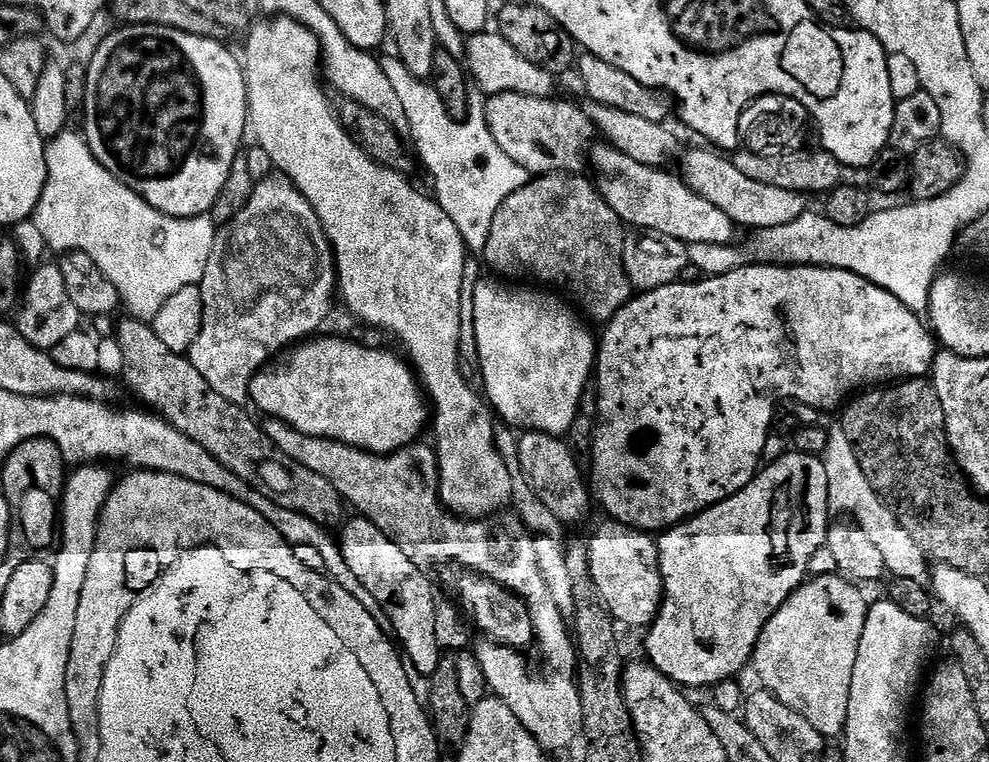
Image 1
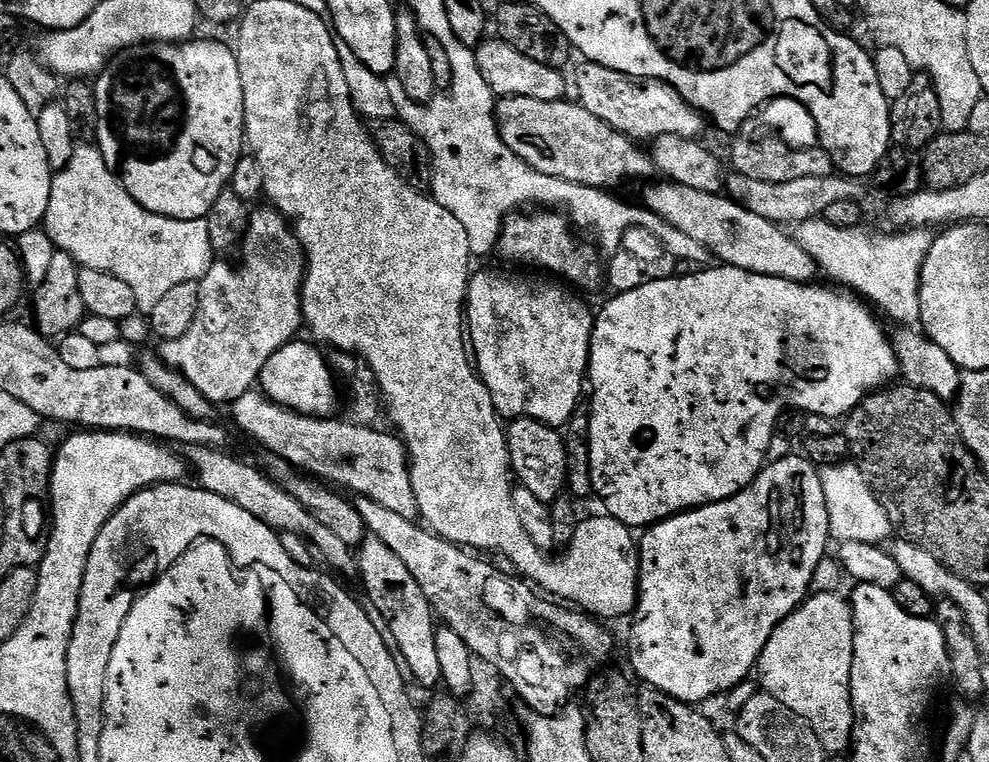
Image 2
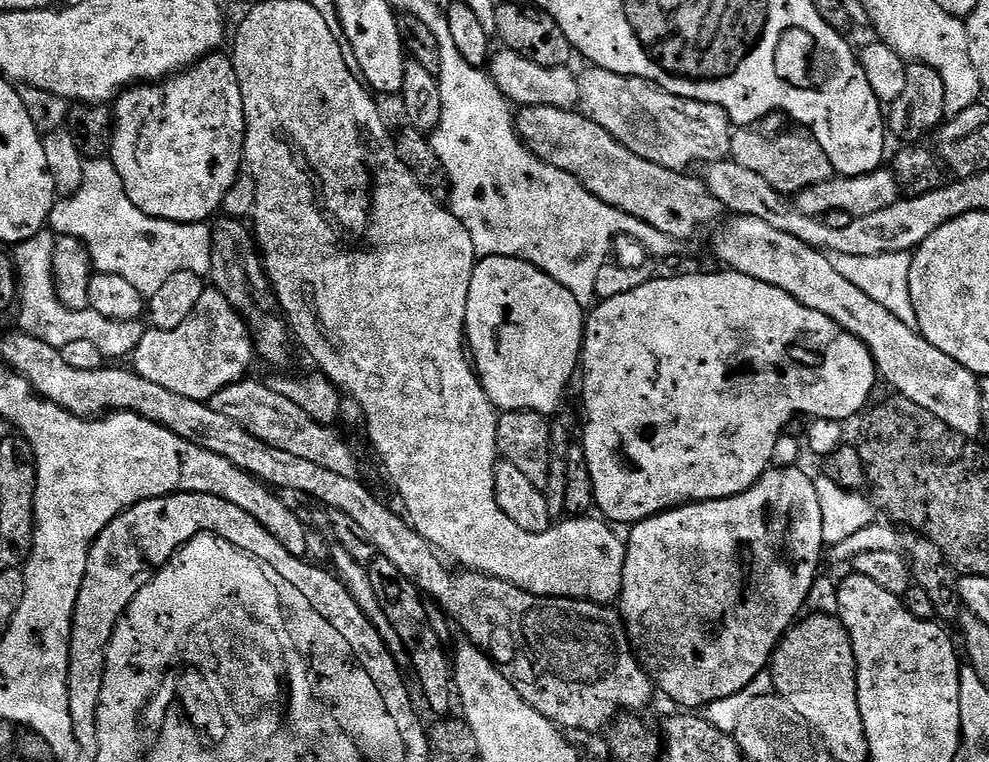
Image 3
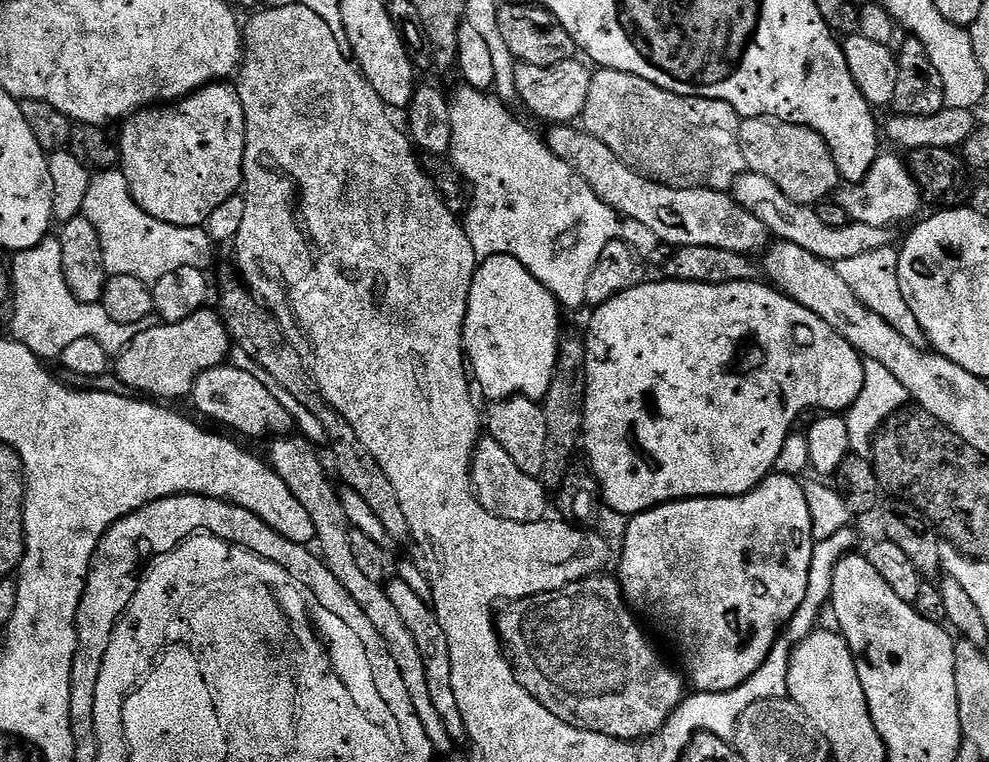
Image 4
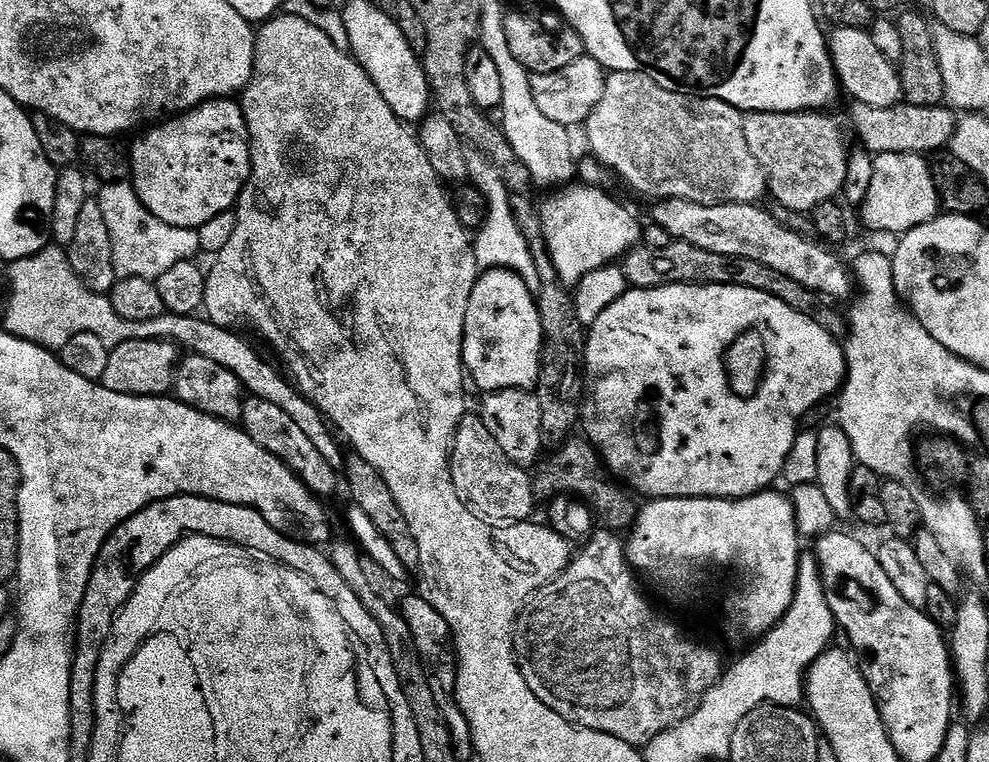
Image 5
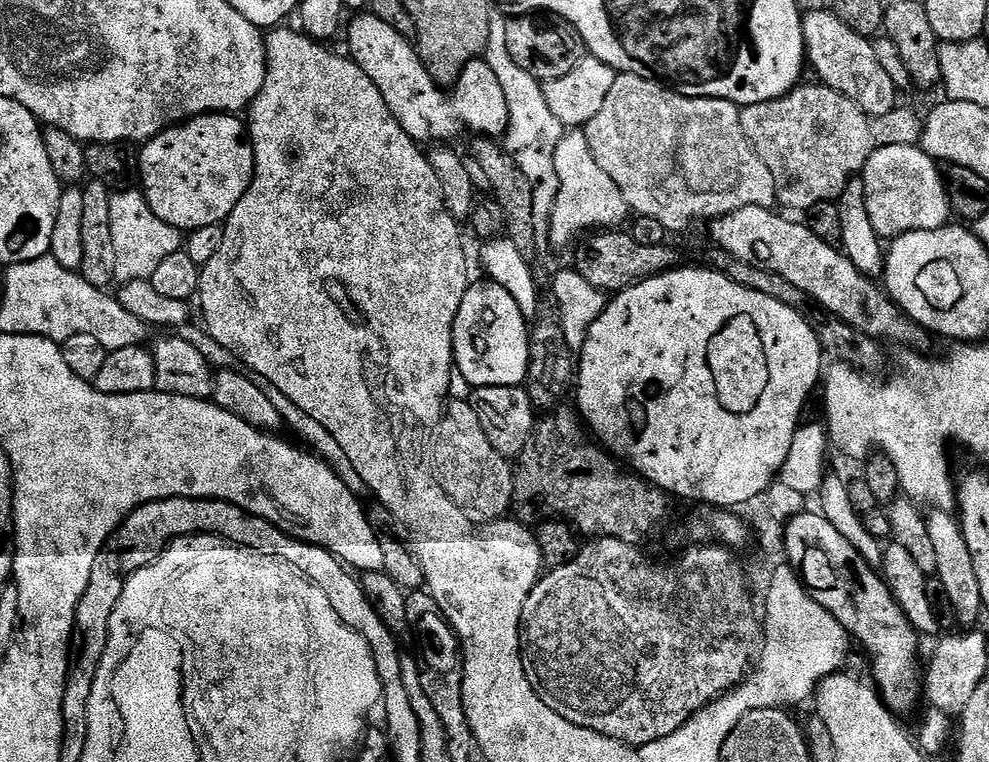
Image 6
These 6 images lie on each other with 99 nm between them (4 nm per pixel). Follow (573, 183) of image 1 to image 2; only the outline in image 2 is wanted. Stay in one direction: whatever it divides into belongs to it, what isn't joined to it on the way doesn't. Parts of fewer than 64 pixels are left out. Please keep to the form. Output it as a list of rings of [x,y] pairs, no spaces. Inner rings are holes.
[[[528,210],[505,219],[504,228],[500,232],[498,253],[500,252],[502,259],[509,260],[512,264],[525,264],[528,268],[545,268],[556,276],[565,276],[569,280],[567,283],[577,284],[572,286],[581,293],[596,292],[600,287],[605,287],[606,268],[602,260],[600,264],[599,254],[590,245],[583,244],[579,238],[581,239],[568,217],[559,211]]]

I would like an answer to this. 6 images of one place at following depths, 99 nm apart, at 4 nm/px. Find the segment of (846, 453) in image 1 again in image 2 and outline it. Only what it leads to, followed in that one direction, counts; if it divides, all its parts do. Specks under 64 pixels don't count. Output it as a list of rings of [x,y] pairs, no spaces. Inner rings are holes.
[[[856,463],[825,464],[820,468],[820,477],[822,494],[826,494],[828,531],[833,541],[883,545],[893,539],[894,529],[890,518],[886,510],[882,510],[882,502],[878,502],[872,485]]]

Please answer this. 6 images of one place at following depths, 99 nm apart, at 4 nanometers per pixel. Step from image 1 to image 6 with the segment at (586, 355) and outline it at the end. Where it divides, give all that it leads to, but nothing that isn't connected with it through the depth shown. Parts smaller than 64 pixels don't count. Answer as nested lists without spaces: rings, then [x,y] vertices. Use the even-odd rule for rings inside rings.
[[[499,282],[488,284],[469,283],[466,294],[462,298],[462,306],[458,306],[458,318],[454,318],[452,327],[452,355],[454,368],[466,383],[473,389],[506,386],[514,388],[523,385],[528,378],[528,359],[530,358],[529,321],[524,321],[524,312],[520,304],[511,296],[509,289]]]

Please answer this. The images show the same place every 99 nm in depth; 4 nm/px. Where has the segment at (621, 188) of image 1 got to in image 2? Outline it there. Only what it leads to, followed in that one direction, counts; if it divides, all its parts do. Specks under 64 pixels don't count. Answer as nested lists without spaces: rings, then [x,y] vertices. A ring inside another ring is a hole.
[[[662,182],[664,184],[652,184],[644,192],[643,207],[647,208],[658,218],[662,218],[670,226],[682,230],[682,234],[687,234],[689,238],[694,238],[694,242],[702,242],[702,246],[713,257],[716,256],[721,265],[730,268],[741,268],[754,274],[766,274],[774,278],[786,278],[790,282],[807,284],[815,281],[818,276],[818,269],[814,258],[802,250],[802,246],[791,235],[788,236],[781,225],[770,222],[762,218],[762,214],[754,214],[746,210],[743,204],[729,198],[727,195],[714,193],[703,193],[702,190],[684,188],[680,184],[673,182]]]

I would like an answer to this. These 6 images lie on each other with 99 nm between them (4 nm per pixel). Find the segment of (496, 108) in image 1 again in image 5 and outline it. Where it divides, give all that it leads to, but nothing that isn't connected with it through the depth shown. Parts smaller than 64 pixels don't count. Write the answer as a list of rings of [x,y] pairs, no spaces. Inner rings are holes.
[[[662,200],[653,207],[656,209],[652,216],[656,219],[657,226],[668,235],[665,237],[702,246],[702,250],[714,250],[714,254],[762,262],[762,266],[770,266],[770,270],[778,270],[778,274],[794,278],[794,282],[806,286],[829,301],[847,301],[854,292],[854,276],[849,265],[847,268],[832,253],[835,251],[829,250],[815,239],[807,240],[810,239],[807,235],[796,232],[786,223],[780,223],[772,212],[770,214],[760,207],[764,206],[759,203],[695,204],[689,200]]]

